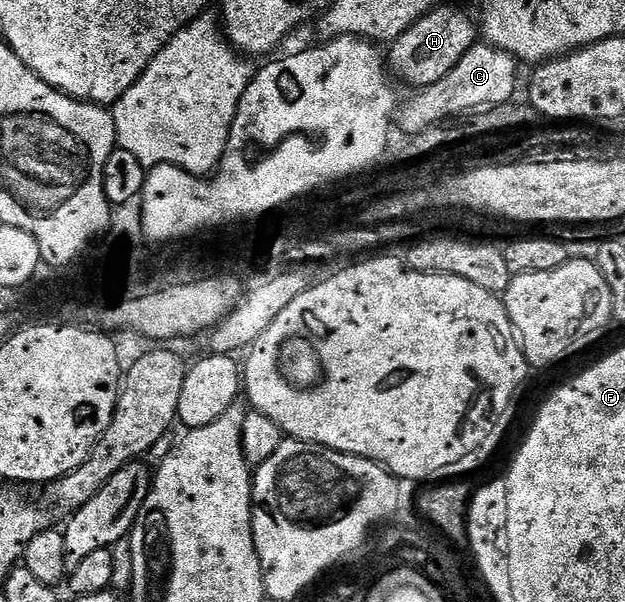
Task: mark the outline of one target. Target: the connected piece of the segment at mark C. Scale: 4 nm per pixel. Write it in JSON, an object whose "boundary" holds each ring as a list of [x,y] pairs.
{"boundary":[[[479,42],[473,48],[468,50],[468,54],[464,54],[464,58],[460,58],[460,62],[456,62],[456,66],[444,78],[440,78],[440,82],[436,82],[432,86],[421,89],[412,100],[401,105],[400,111],[396,116],[396,124],[406,131],[407,137],[420,134],[424,130],[428,130],[434,124],[440,124],[444,120],[457,118],[463,114],[469,114],[475,110],[491,108],[494,104],[509,104],[515,99],[514,91],[518,88],[518,68],[519,61],[513,56],[502,52],[498,48],[494,48],[491,44]]]}

